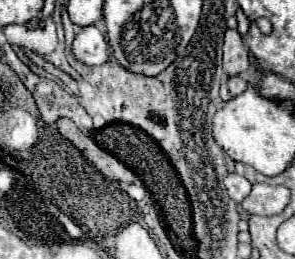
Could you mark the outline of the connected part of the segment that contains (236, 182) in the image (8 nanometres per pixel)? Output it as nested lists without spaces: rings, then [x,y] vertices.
[[[227,174],[225,176],[225,188],[235,202],[241,202],[251,192],[251,182],[239,174]]]

